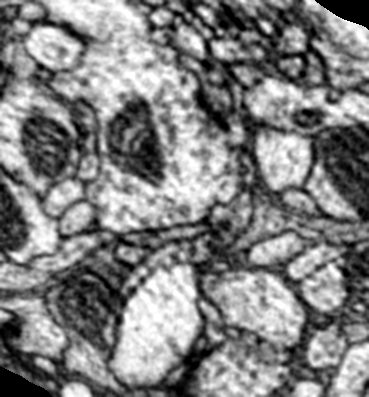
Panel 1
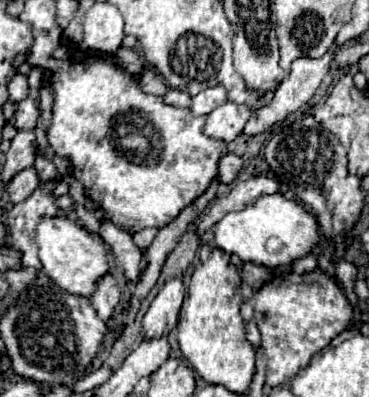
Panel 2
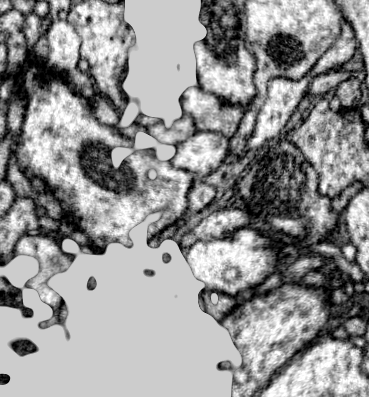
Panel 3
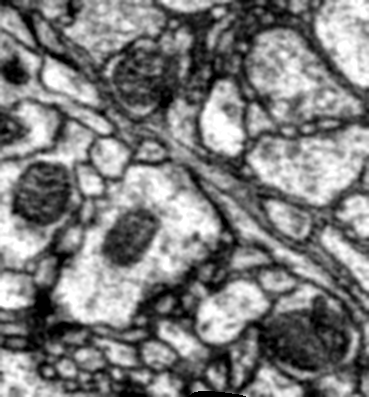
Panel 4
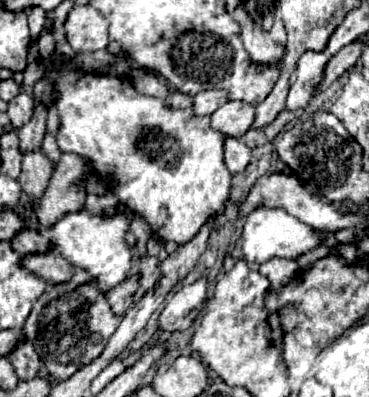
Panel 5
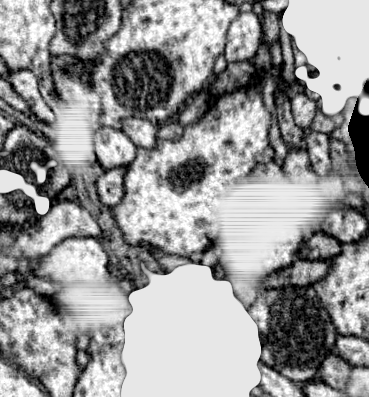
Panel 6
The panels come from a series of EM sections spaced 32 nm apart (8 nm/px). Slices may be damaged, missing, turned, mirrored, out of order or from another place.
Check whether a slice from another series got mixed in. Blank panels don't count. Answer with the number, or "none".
none

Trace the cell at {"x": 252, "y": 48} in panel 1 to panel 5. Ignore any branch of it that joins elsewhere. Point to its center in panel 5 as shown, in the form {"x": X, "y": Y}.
{"x": 28, "y": 137}

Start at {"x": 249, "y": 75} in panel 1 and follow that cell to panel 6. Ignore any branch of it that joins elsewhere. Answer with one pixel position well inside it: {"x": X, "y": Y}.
{"x": 297, "y": 168}

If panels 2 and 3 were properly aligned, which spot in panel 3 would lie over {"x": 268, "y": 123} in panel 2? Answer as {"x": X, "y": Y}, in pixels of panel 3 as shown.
{"x": 249, "y": 151}

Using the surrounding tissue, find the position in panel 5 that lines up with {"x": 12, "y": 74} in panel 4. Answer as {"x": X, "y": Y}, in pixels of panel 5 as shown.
{"x": 307, "y": 24}

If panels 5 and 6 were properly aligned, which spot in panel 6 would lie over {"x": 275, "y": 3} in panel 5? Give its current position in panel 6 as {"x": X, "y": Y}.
{"x": 61, "y": 20}

